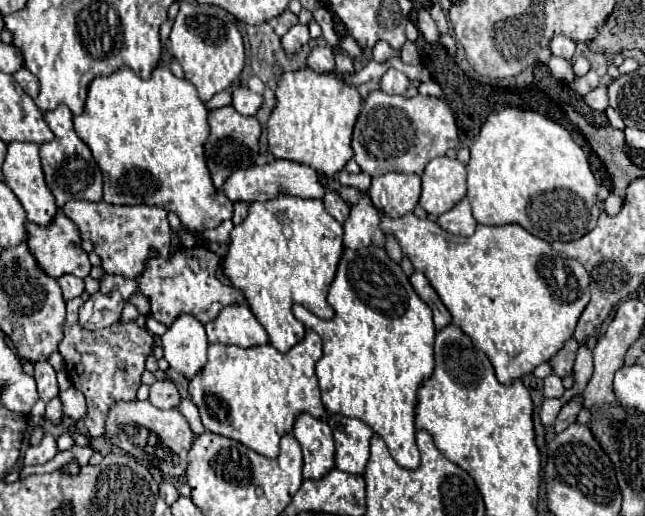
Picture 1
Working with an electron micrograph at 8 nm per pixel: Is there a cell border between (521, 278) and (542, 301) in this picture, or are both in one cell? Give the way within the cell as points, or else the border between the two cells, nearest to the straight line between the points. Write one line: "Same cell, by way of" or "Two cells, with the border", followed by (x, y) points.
Same cell, by way of (534, 287)

